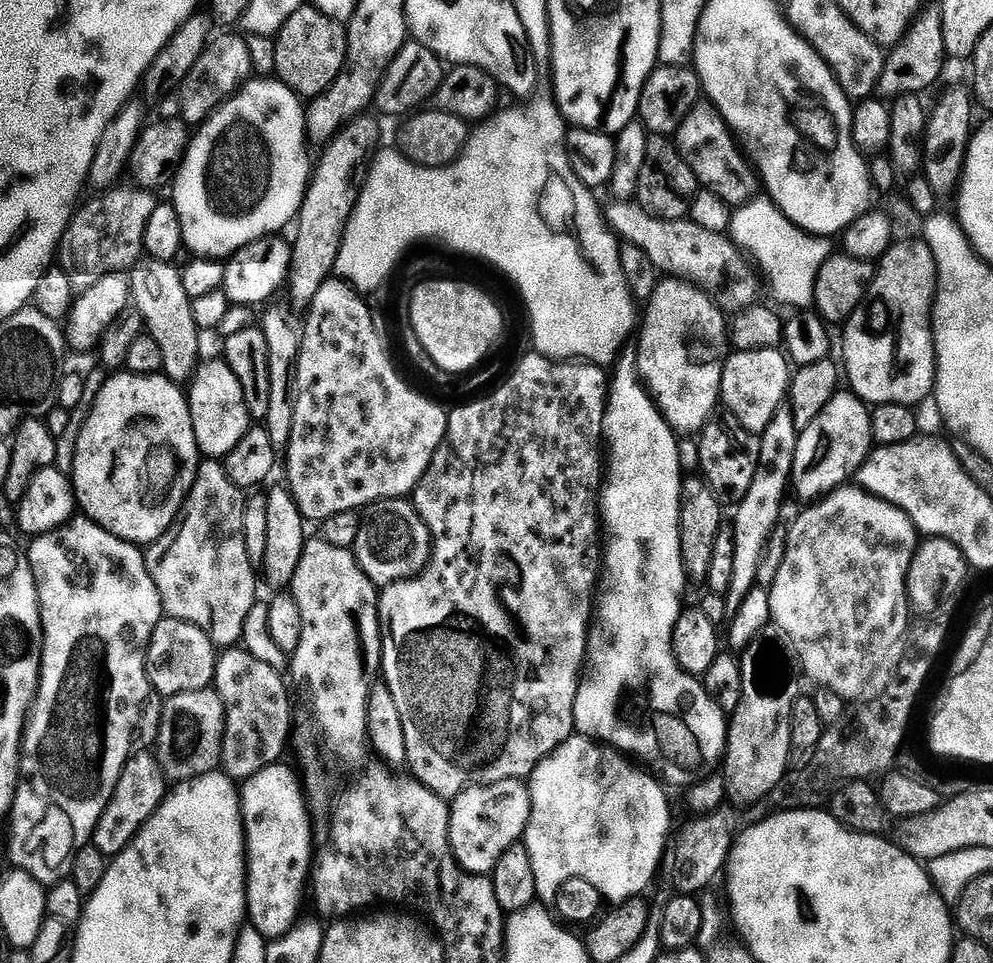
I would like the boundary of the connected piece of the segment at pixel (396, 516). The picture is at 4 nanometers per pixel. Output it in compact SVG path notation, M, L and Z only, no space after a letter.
M407 499L383 501L375 507L374 511L377 512L375 520L370 521L368 525L365 523L359 529L355 540L356 561L373 584L392 586L392 576L400 574L398 566L400 562L404 562L404 554L408 554L408 550L418 550L412 554L416 554L414 558L416 562L420 562L424 556L424 550L432 548L432 538L426 538L428 528L424 525L424 519L416 513L415 503Z

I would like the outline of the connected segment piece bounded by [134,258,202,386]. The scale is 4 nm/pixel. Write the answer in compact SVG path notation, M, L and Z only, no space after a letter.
M151 258L145 259L138 268L140 284L144 289L140 293L138 291L135 293L134 300L135 303L140 303L138 312L143 317L147 331L162 350L163 375L184 386L195 377L202 360L200 357L202 330L196 324L192 313L192 301L183 294L177 295L177 300L172 297L172 291L175 293L180 286L181 269L176 267L175 263L163 264Z

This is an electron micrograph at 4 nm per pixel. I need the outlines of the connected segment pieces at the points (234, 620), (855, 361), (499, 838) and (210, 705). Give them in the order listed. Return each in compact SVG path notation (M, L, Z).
M216 458L201 459L194 486L184 501L182 519L174 535L163 545L164 553L160 556L159 547L156 546L149 547L146 552L150 578L154 578L154 586L158 586L165 617L198 626L198 630L205 632L220 650L237 647L243 641L248 615L258 603L258 572L246 550L246 534L242 530L245 503L245 493L230 482L223 463Z
M908 240L905 244L900 242L893 243L892 247L889 248L886 257L886 263L888 263L888 269L883 269L882 272L882 284L884 280L884 289L880 292L880 297L876 301L873 299L872 313L868 316L868 321L865 324L856 324L852 322L847 325L848 337L844 340L844 364L842 363L843 371L846 373L846 380L850 385L851 391L855 395L859 396L865 404L869 406L875 406L878 404L904 404L907 406L917 406L924 399L933 395L936 386L936 338L932 335L932 312L936 307L936 263L934 262L934 254L928 249L928 245L923 242L917 242Z
M507 780L481 788L468 788L451 801L450 811L450 842L456 860L467 872L473 872L475 876L488 876L498 866L502 854L513 848L528 829L532 817L532 793L529 785L522 780Z
M214 690L167 697L154 752L172 782L191 782L217 771L224 758L224 703Z

